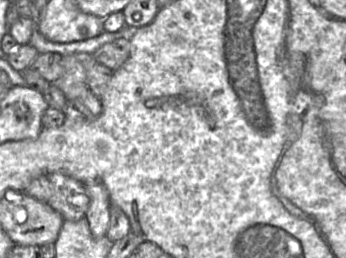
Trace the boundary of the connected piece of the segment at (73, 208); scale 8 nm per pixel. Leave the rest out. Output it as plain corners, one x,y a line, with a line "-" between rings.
60,172
50,173
48,177
52,185
52,196
47,203
64,220
78,221
85,217
89,206
85,184

